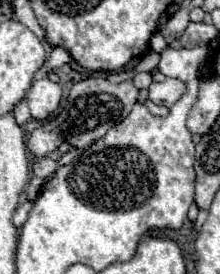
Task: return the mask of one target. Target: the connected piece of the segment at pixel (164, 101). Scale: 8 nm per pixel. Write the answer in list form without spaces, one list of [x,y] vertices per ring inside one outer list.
[[[164,79],[164,81],[154,81],[148,87],[148,99],[158,103],[158,105],[172,105],[180,99],[180,95],[184,93],[184,83],[176,81],[176,79]]]

